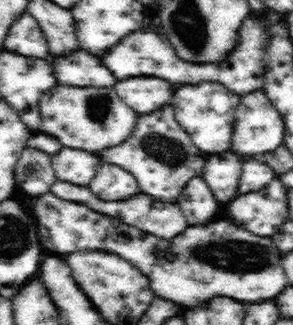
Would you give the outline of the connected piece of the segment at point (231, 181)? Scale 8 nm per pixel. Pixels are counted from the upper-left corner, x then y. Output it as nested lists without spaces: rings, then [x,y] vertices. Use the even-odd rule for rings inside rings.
[[[230,150],[209,155],[203,169],[203,177],[205,181],[209,181],[209,187],[213,189],[217,201],[227,203],[237,197],[237,185],[244,161]]]

